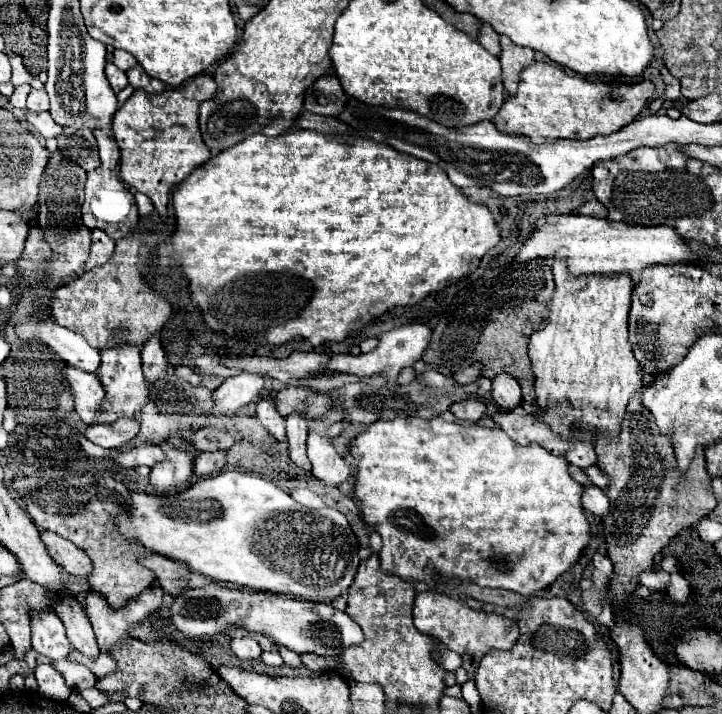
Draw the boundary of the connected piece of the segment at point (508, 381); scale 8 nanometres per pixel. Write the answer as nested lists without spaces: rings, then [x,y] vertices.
[[[502,372],[492,380],[492,398],[494,402],[504,408],[504,410],[512,410],[516,406],[522,404],[522,392],[520,392],[520,384],[516,382],[514,376]]]

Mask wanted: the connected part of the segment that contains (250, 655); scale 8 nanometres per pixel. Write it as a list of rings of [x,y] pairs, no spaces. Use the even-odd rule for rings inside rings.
[[[234,638],[230,642],[230,650],[240,660],[258,660],[262,656],[262,648],[252,638]]]

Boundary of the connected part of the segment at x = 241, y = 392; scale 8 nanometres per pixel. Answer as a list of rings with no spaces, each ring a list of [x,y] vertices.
[[[242,372],[238,376],[226,378],[222,386],[214,390],[214,414],[218,412],[234,412],[246,404],[250,404],[256,396],[260,396],[264,388],[266,376],[262,374],[252,374],[252,372]]]

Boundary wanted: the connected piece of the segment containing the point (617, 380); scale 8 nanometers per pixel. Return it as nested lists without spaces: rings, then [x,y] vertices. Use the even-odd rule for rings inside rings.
[[[566,258],[552,260],[552,272],[556,280],[556,290],[548,302],[548,318],[540,330],[530,336],[528,352],[532,360],[532,370],[536,378],[536,406],[538,414],[550,428],[568,436],[574,420],[584,424],[588,430],[602,430],[608,436],[620,432],[620,422],[634,390],[642,384],[642,368],[632,354],[632,344],[628,340],[628,314],[632,304],[632,276],[628,272],[620,274],[570,274]]]

